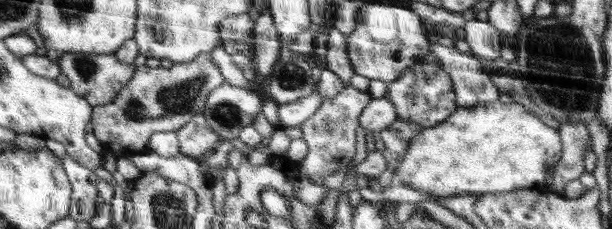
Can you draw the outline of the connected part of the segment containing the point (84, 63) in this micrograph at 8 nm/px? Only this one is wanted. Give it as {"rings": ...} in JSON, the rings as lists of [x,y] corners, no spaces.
{"rings":[[[62,53],[58,62],[61,72],[64,72],[66,78],[70,80],[70,88],[93,107],[110,104],[118,91],[129,82],[137,68],[133,63],[122,62],[113,54]]]}

